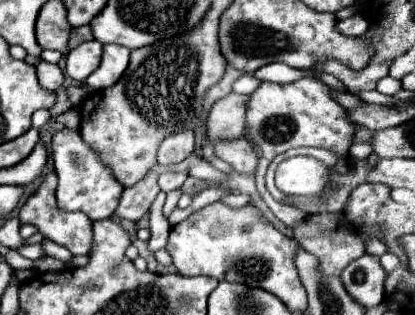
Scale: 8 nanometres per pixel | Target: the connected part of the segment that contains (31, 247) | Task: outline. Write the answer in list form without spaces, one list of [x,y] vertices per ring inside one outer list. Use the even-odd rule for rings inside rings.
[[[27,244],[27,246],[21,246],[19,252],[21,252],[25,258],[29,258],[29,260],[45,258],[45,254],[43,254],[43,246],[41,246],[41,244]]]

